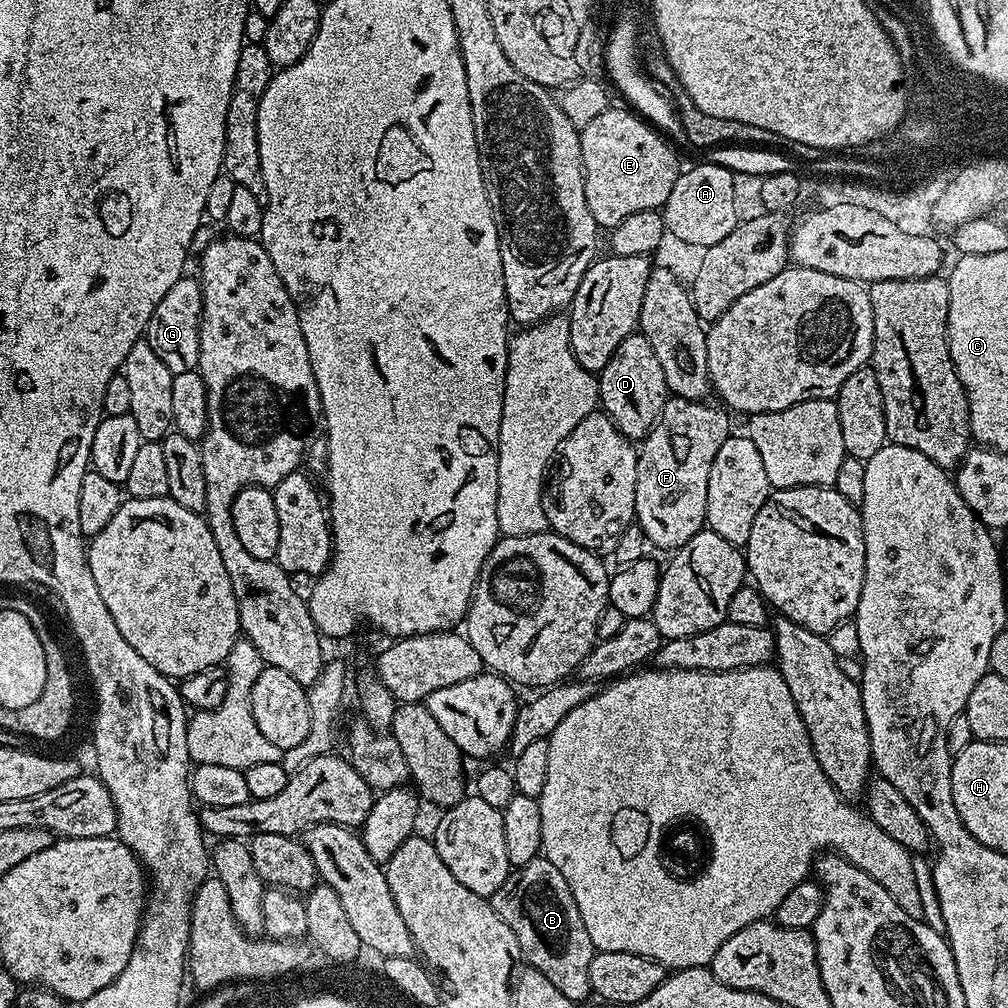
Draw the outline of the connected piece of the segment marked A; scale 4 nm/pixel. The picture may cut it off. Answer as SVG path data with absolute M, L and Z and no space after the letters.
M710 162L695 163L688 171L680 172L660 212L667 235L688 246L696 246L698 250L709 248L726 238L739 224L734 211L734 178L733 171Z

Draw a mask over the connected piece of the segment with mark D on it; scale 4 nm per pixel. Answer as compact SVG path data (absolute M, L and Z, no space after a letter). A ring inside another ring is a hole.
M633 334L614 350L614 358L598 373L600 381L599 407L618 426L618 430L627 440L643 441L649 430L656 425L656 419L662 414L664 403L669 398L666 386L666 374L658 366L658 358L646 338Z

